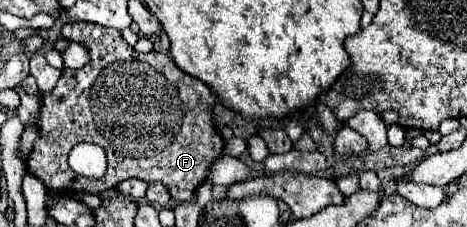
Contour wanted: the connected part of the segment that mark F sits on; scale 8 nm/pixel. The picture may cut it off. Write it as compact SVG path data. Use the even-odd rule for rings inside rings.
M66 23L62 27L62 37L84 45L90 51L88 67L77 70L67 69L64 79L42 97L42 117L38 121L40 137L36 139L32 153L26 159L28 173L38 177L52 195L74 195L74 193L92 193L100 195L108 189L114 189L126 179L142 179L146 183L164 183L170 189L174 201L190 201L200 183L206 181L210 165L222 155L224 139L212 123L212 109L218 101L216 93L202 83L200 79L184 73L178 65L164 53L150 51L138 55L128 43L124 43L120 31L98 27L96 23ZM88 141L98 143L106 149L108 171L102 179L86 179L76 175L68 167L68 153L74 145Z

